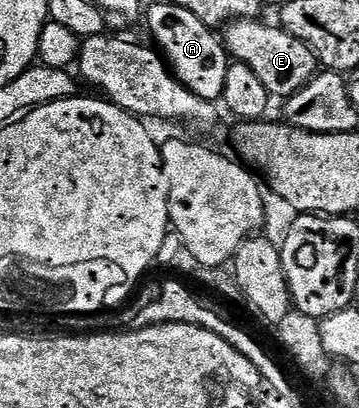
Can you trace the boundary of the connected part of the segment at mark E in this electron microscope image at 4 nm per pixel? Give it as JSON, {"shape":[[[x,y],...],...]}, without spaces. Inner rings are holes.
{"shape":[[[259,19],[232,22],[224,30],[224,46],[234,62],[241,62],[259,77],[270,98],[291,98],[318,75],[317,56],[313,54],[311,47],[307,47],[307,43],[295,39],[276,24],[273,26],[262,23]]]}

